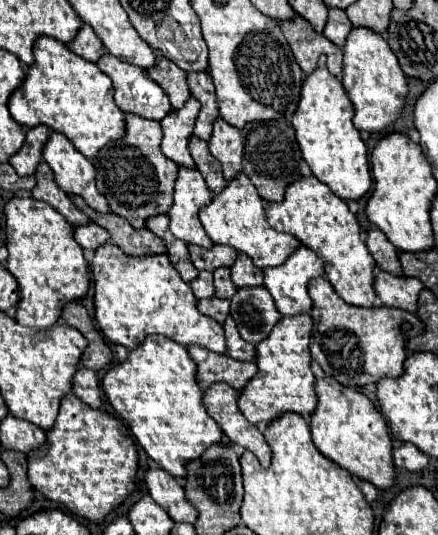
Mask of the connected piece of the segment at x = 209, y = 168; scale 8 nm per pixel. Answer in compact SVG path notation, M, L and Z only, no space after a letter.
M190 136L190 142L188 142L188 150L196 162L196 168L200 170L200 174L204 176L208 188L212 192L218 192L222 190L222 186L226 186L226 180L222 176L222 170L220 170L220 164L218 160L210 154L208 150L208 142L200 140L198 136Z

